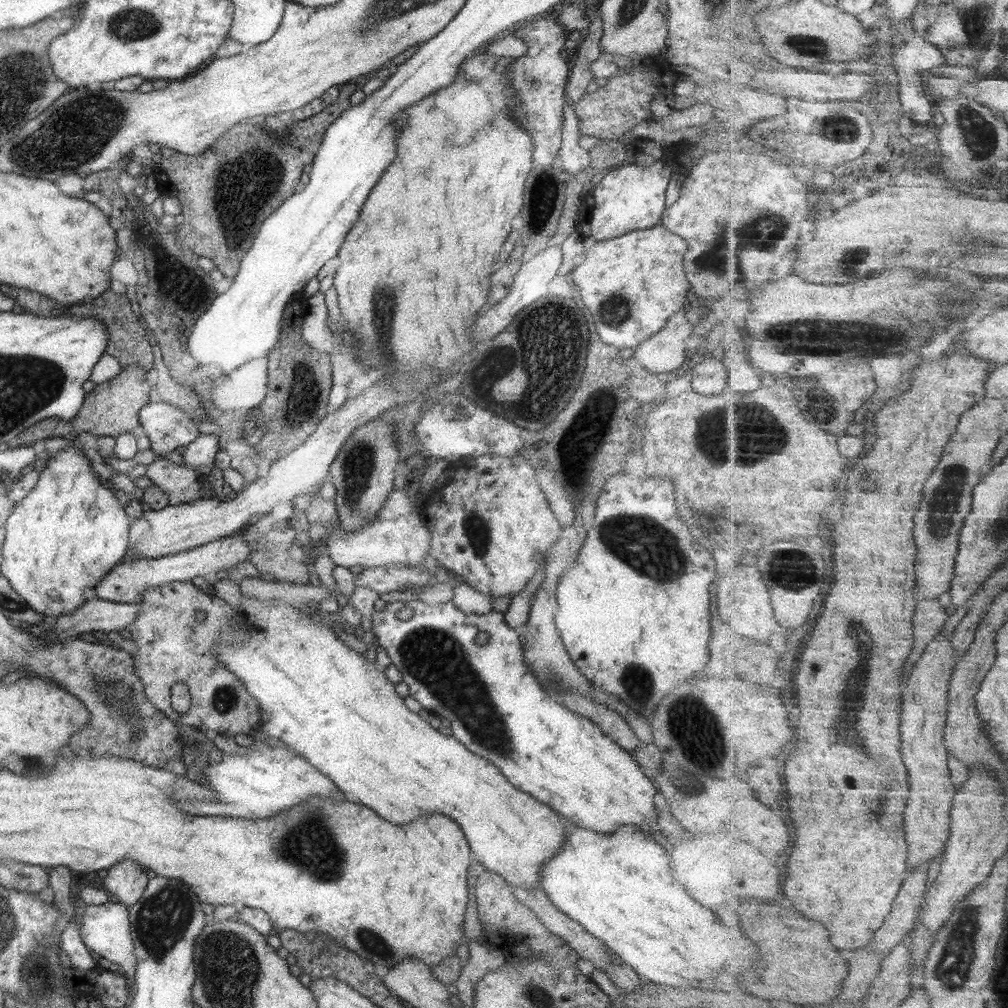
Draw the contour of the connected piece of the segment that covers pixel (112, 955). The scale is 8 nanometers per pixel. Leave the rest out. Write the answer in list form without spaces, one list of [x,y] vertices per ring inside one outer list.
[[[112,903],[107,906],[86,906],[81,914],[81,925],[79,931],[83,944],[99,954],[100,958],[105,958],[108,963],[117,964],[122,970],[125,979],[131,983],[135,977],[136,956],[132,953],[133,945],[129,932],[128,907],[121,903]]]

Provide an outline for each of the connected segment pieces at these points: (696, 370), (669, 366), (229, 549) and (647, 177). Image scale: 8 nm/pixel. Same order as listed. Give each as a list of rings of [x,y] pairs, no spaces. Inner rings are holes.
[[[713,357],[695,358],[690,366],[691,388],[702,395],[716,395],[730,384],[723,360]]]
[[[673,313],[661,330],[635,347],[632,362],[654,374],[678,370],[685,360],[692,328],[685,315]]]
[[[239,533],[167,556],[135,558],[135,560],[133,560],[133,556],[125,556],[121,560],[121,564],[113,567],[93,589],[98,599],[135,604],[140,602],[142,592],[148,588],[163,586],[168,582],[175,581],[191,582],[195,577],[207,576],[211,572],[217,573],[221,569],[234,568],[237,564],[248,559],[248,546],[247,535]]]
[[[667,160],[656,161],[646,168],[627,163],[610,168],[600,182],[581,199],[576,234],[584,236],[588,242],[595,242],[659,225],[665,207],[663,192],[670,172]]]

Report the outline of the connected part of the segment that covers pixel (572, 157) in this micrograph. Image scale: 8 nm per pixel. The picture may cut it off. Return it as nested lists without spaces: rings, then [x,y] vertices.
[[[569,104],[563,110],[561,144],[556,159],[561,164],[561,168],[568,173],[575,175],[585,170],[591,162],[588,151],[577,145],[580,135],[578,134],[578,118],[576,117],[574,107]]]

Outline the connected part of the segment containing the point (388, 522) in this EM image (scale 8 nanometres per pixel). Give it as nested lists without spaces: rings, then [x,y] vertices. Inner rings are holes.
[[[402,488],[394,489],[391,495],[387,495],[387,501],[377,513],[377,517],[365,527],[361,527],[361,530],[345,533],[337,527],[326,530],[325,536],[328,536],[325,553],[335,566],[347,569],[352,566],[369,569],[391,565],[421,569],[429,550],[429,532],[421,522],[414,500],[409,498]]]

